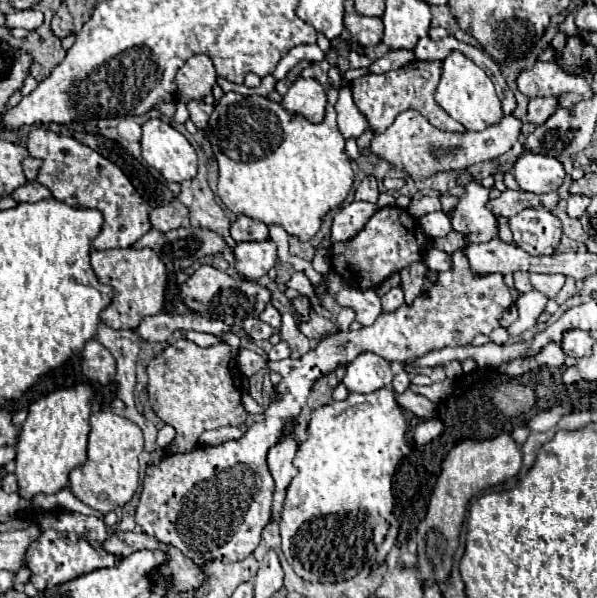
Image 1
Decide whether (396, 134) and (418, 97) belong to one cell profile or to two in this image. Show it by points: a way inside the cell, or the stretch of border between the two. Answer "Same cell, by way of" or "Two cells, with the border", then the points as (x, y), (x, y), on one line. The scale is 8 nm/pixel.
Two cells, with the border (373, 135), (385, 132), (394, 123), (398, 114), (411, 109), (417, 110), (432, 126), (440, 130), (459, 133), (466, 131)

